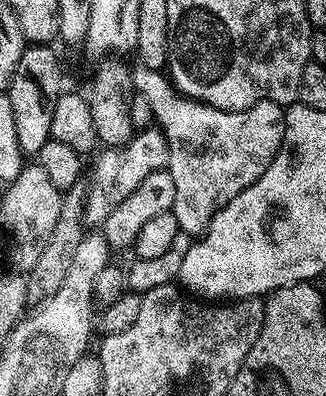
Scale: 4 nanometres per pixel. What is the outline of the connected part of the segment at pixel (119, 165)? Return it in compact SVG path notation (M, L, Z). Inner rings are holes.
M141 129L121 147L105 147L93 171L93 183L88 186L89 196L85 201L86 224L104 225L111 212L123 202L139 184L156 171L168 168L169 153L165 137L157 129Z

